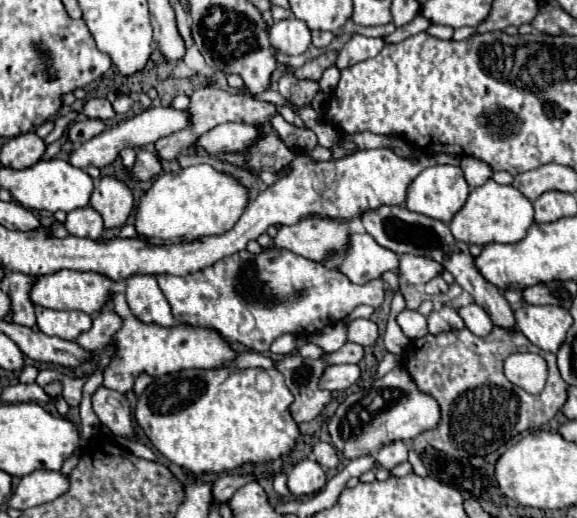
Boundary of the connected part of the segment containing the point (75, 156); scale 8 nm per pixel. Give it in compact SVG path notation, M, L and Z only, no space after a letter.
M150 106L150 108L146 108L144 112L134 114L134 116L130 116L128 120L124 120L124 122L108 128L106 132L94 136L92 140L80 144L80 146L70 154L70 164L76 166L76 168L82 168L82 170L86 170L88 166L104 168L104 166L108 166L108 164L112 164L112 162L120 156L120 152L122 152L124 148L134 148L134 150L136 150L136 148L140 148L140 146L154 144L154 142L158 142L158 140L164 138L164 136L170 136L170 134L174 134L174 132L178 132L178 130L184 130L184 128L188 126L188 122L190 122L188 110L176 110L176 108L170 108L170 106L168 106L168 108L164 108L164 106Z

